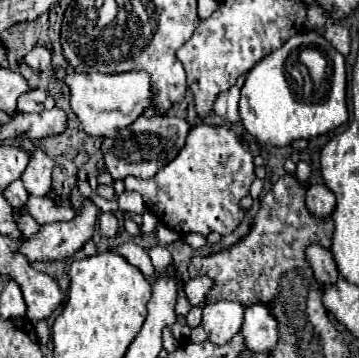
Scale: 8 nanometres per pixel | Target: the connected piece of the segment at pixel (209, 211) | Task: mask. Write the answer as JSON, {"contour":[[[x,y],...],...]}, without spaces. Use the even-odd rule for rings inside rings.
{"contour":[[[199,124],[189,130],[185,148],[181,148],[173,162],[149,180],[127,176],[125,188],[139,192],[153,214],[171,230],[181,234],[199,232],[203,236],[219,232],[225,236],[233,232],[243,218],[239,200],[249,194],[249,186],[255,180],[253,170],[253,156],[245,150],[231,128]]]}

